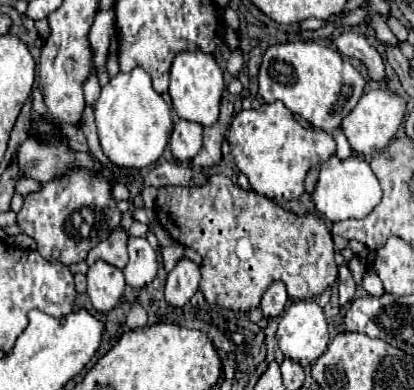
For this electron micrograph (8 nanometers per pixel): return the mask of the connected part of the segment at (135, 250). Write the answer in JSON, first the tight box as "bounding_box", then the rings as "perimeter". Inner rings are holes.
{"bounding_box":[123,237,157,289],"perimeter":[[[129,237],[127,243],[129,261],[123,267],[123,275],[129,287],[141,289],[157,275],[157,253],[145,237]]]}

